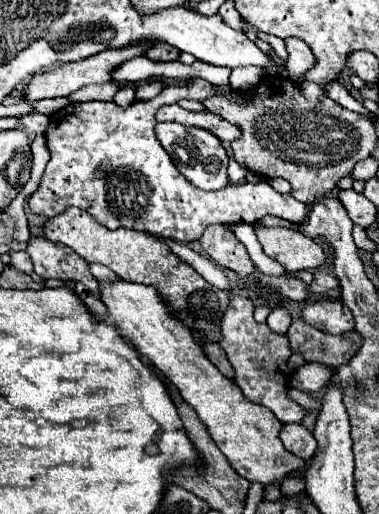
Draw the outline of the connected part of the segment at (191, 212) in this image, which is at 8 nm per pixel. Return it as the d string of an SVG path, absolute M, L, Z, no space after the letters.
M192 78L186 84L164 88L148 102L132 102L126 108L118 106L114 100L92 100L72 102L54 112L44 132L50 160L38 190L28 198L30 210L44 218L54 218L68 206L76 206L98 222L120 218L124 228L160 234L178 242L200 240L204 230L212 224L254 224L264 214L274 214L288 222L302 222L308 206L298 202L292 194L276 192L266 180L204 192L190 186L186 178L180 176L154 134L156 108L182 98L204 102L214 94L222 94L222 90L204 78Z

